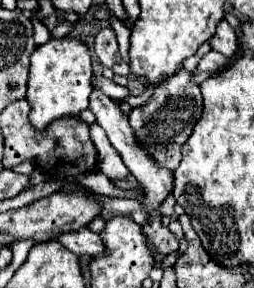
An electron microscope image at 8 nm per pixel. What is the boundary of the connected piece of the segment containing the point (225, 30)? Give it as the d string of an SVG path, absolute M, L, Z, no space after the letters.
M222 18L216 26L216 32L212 34L212 38L208 40L208 44L216 50L216 52L222 52L224 56L234 56L236 48L238 48L238 38L236 38L236 32L234 28Z

